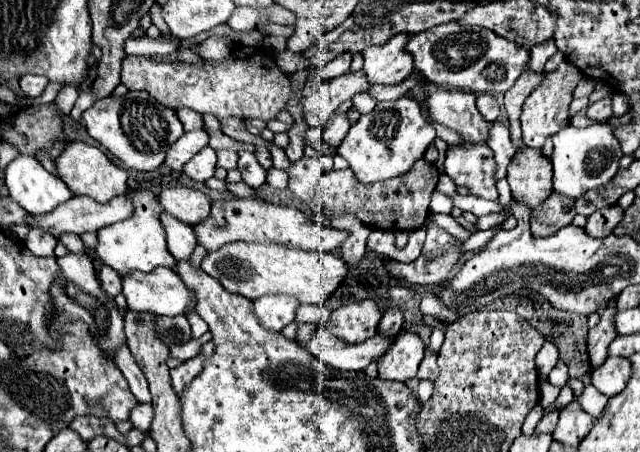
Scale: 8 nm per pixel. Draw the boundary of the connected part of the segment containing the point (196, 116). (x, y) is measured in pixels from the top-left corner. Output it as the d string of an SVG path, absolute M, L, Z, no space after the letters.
M181 108L177 110L177 116L183 124L183 130L195 130L195 128L203 128L203 116L195 110L189 110L189 108Z

